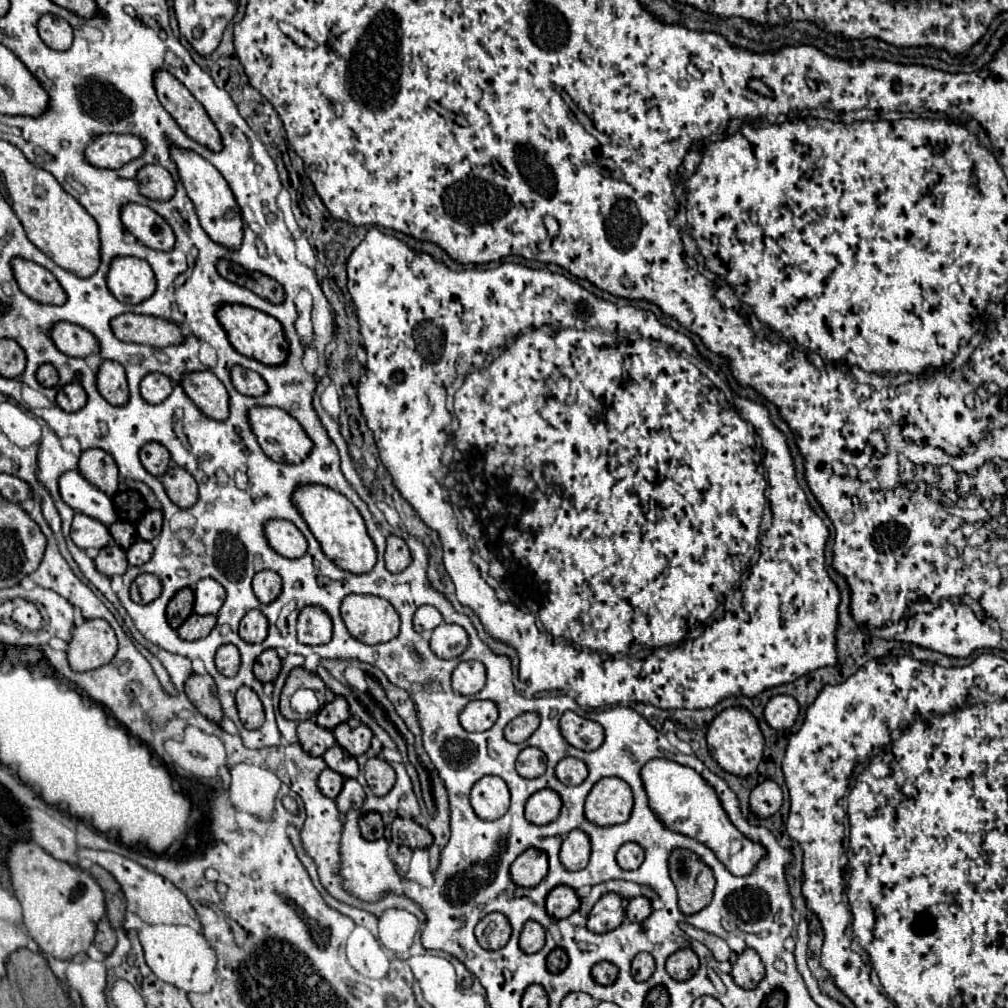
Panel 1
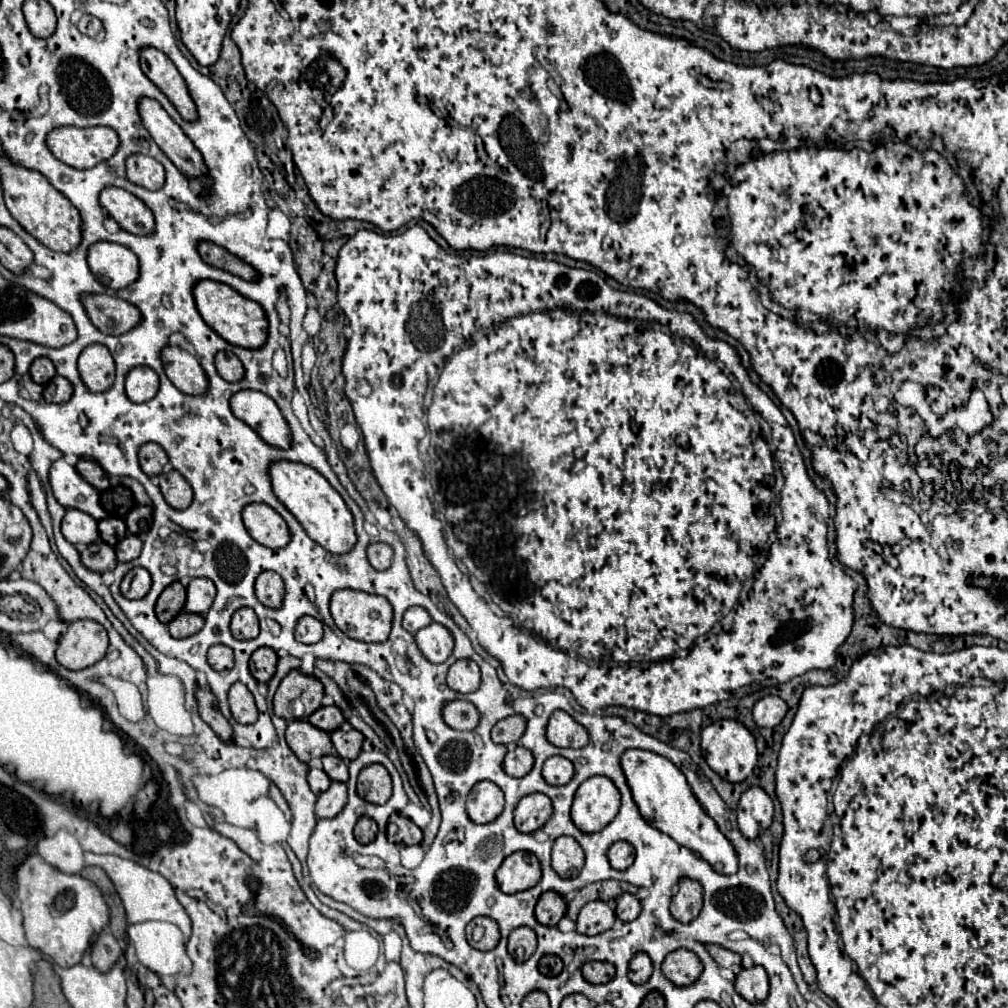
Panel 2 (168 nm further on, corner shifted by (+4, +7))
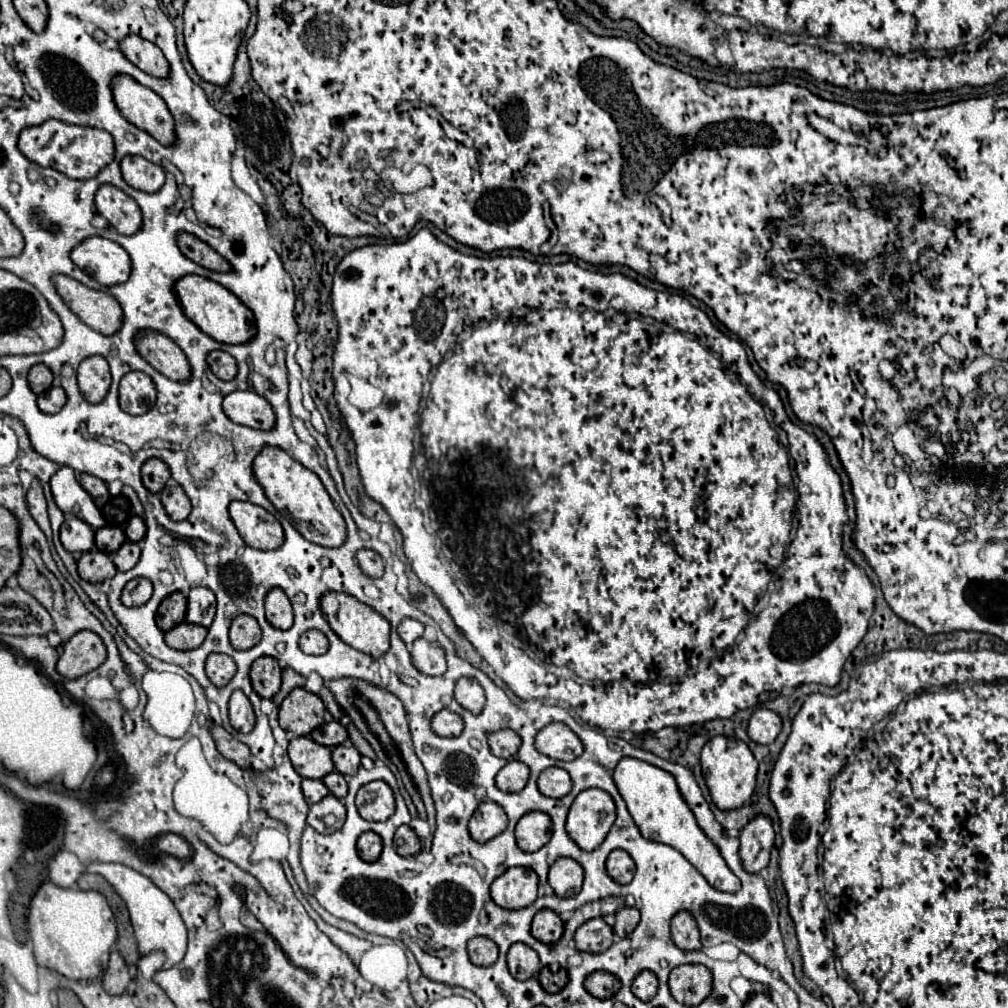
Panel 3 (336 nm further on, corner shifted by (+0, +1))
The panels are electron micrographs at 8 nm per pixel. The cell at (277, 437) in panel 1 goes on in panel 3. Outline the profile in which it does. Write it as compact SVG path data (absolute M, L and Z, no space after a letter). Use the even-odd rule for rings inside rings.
M234 391L224 397L224 413L240 425L270 431L276 425L272 405L254 391Z

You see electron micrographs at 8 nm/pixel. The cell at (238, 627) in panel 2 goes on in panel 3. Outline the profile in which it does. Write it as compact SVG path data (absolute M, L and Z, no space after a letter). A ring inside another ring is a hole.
M238 615L230 627L230 643L234 649L250 649L262 637L260 625L250 615Z

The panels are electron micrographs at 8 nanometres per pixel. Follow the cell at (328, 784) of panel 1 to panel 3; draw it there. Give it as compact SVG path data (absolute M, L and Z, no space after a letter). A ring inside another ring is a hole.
M304 779L302 781L302 791L304 791L304 797L310 805L318 803L320 799L324 799L330 793L328 787L322 783L322 779Z

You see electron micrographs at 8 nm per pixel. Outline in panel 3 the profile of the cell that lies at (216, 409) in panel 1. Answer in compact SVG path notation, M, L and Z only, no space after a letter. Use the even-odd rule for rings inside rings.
M140 333L136 337L138 353L164 377L172 381L190 379L190 363L182 349L162 333Z

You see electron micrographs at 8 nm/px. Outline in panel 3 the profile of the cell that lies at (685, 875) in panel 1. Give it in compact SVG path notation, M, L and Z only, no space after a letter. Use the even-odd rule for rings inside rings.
M680 911L678 915L674 915L670 929L672 929L672 939L678 947L682 947L682 949L700 949L702 947L698 923L696 923L694 915L690 915L690 911Z

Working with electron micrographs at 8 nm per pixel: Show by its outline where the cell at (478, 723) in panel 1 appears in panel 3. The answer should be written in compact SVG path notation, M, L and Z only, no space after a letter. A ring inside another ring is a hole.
M442 709L440 713L434 715L432 729L434 729L434 733L438 733L442 737L458 737L464 731L464 723L458 713Z

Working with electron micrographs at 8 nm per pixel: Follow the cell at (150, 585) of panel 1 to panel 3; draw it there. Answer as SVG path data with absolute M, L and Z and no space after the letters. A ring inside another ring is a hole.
M136 577L126 583L122 591L122 603L126 607L140 607L152 597L152 583L144 577Z

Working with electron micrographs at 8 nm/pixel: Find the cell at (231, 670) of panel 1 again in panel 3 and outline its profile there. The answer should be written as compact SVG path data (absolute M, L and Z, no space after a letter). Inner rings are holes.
M212 653L206 659L206 675L216 687L226 685L234 677L234 671L236 671L236 663L234 659L230 659L230 655Z

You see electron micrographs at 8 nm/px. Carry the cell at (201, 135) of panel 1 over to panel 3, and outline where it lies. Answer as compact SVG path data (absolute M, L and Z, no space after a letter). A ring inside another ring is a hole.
M128 35L124 41L120 41L120 51L144 73L152 77L168 77L170 75L170 65L164 57L164 53L150 41L138 37L138 35Z

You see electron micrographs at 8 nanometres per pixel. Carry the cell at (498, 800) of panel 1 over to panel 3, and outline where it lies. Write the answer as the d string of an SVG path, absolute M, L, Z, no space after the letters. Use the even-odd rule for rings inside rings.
M484 801L470 819L470 835L476 841L488 841L502 833L508 825L508 817L494 801Z

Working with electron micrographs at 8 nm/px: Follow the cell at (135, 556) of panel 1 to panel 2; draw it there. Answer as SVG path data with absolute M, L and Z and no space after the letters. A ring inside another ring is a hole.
M128 535L116 545L116 557L120 563L136 559L140 555L140 551L142 551L142 541L138 535Z

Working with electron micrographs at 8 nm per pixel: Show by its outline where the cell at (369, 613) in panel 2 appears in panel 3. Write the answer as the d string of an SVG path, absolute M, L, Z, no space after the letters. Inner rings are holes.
M326 593L320 601L322 611L330 623L330 627L334 629L334 633L348 643L350 647L368 653L372 657L382 657L388 649L390 649L390 621L386 617L382 617L378 611L374 611L372 607L368 607L366 603L354 599L348 593Z

